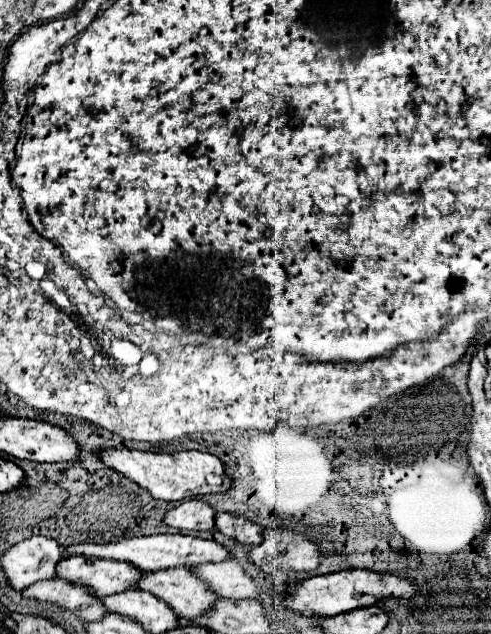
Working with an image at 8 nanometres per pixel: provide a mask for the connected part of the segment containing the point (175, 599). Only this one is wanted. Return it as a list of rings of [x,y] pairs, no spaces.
[[[185,567],[145,571],[133,589],[149,591],[179,613],[179,617],[197,617],[217,601],[217,595],[205,589],[205,585],[191,575],[193,573]]]

